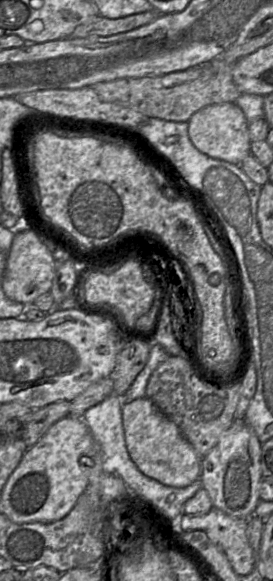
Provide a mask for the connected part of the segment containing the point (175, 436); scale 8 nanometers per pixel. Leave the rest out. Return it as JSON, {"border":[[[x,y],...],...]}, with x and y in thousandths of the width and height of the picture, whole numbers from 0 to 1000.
{"border":[[[524,683],[458,692],[447,699],[447,726],[473,785],[531,819],[648,840],[692,836],[733,823],[740,785],[656,735],[549,687]]]}

